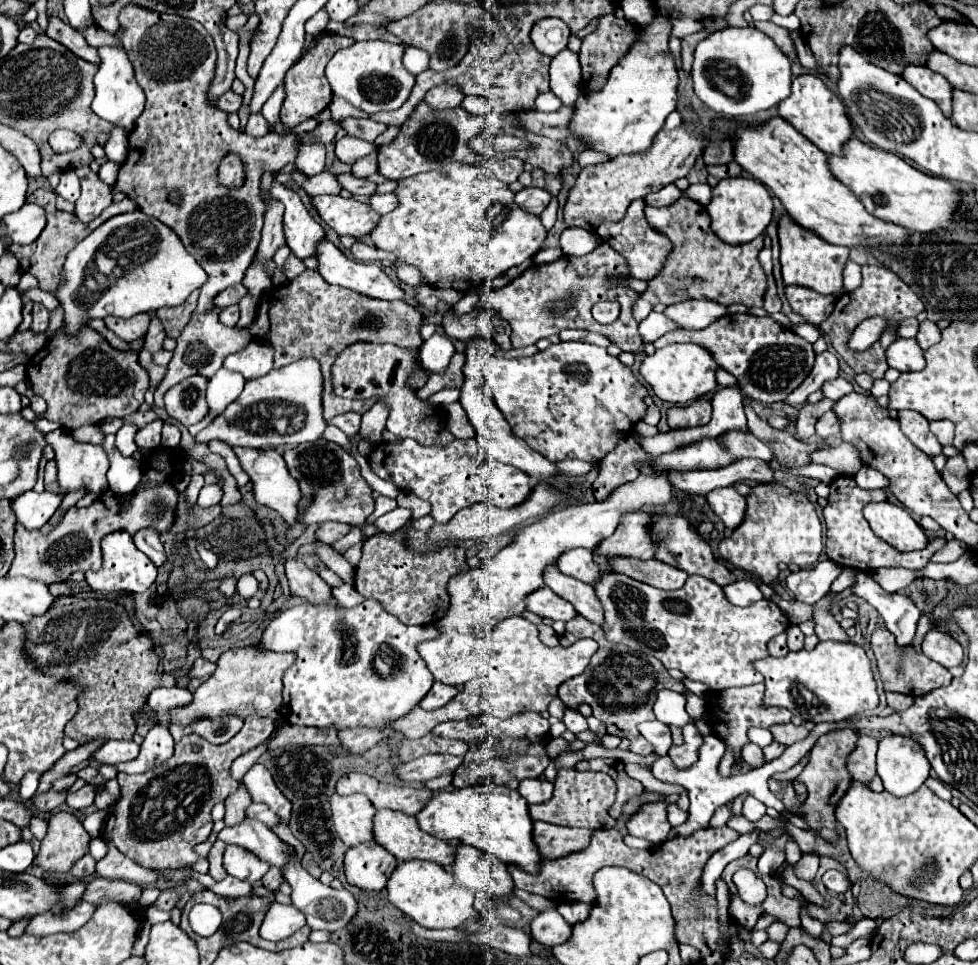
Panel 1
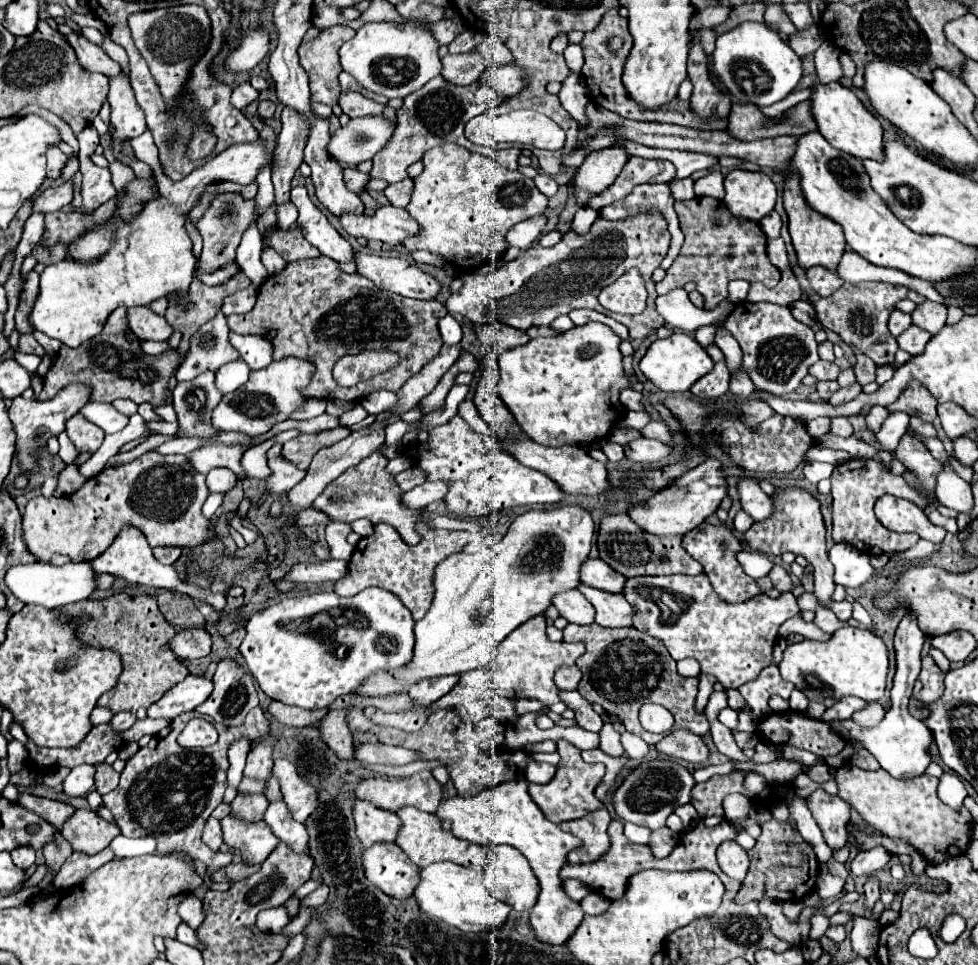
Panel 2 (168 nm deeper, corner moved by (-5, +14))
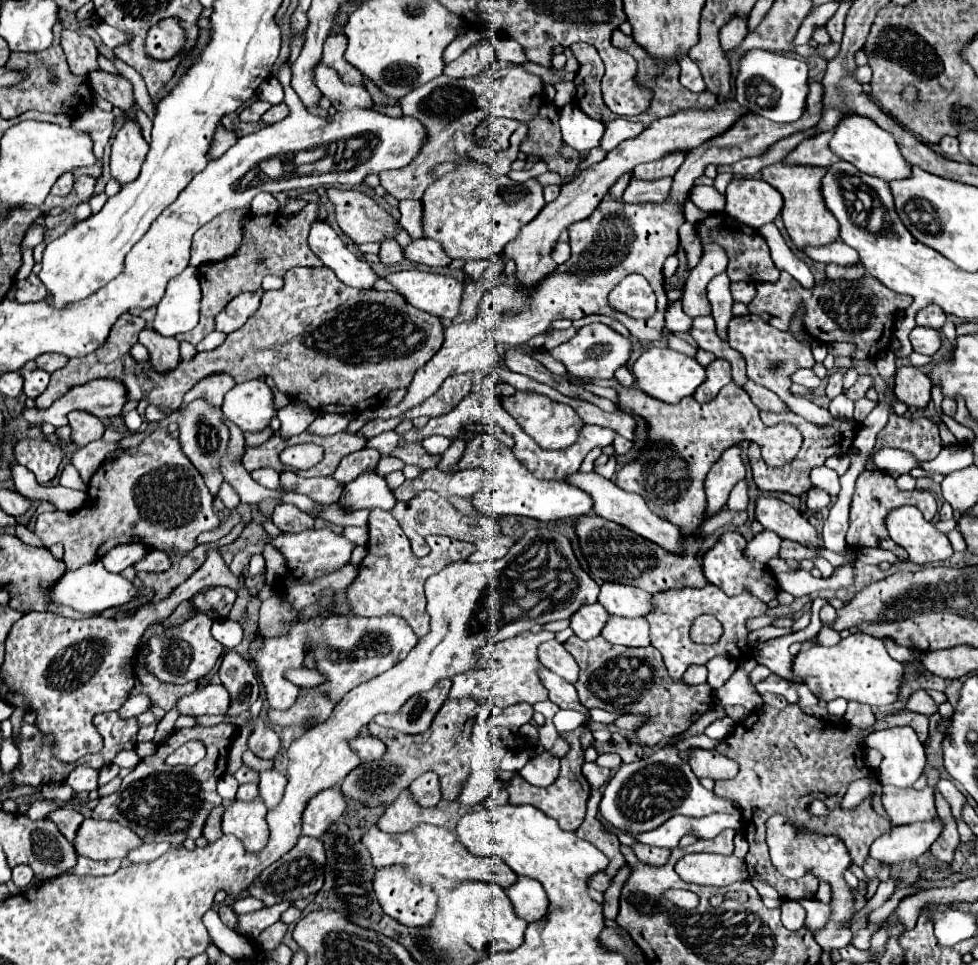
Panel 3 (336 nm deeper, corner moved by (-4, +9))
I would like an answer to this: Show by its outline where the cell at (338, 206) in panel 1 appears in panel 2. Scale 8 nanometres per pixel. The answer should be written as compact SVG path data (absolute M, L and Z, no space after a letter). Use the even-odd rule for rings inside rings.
M382 206L374 216L342 216L340 224L354 238L380 240L392 248L420 232L418 222L406 210L394 206Z

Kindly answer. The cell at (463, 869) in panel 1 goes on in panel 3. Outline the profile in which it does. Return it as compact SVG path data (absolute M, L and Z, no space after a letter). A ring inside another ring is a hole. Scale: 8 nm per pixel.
M517 877L517 881L513 885L509 885L509 889L505 889L515 913L525 919L527 923L537 921L545 915L549 899L543 891L543 885L537 883L531 877Z

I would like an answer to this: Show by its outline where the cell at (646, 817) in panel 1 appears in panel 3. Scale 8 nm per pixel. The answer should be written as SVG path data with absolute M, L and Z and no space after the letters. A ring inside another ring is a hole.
M665 745L657 753L649 757L641 757L641 761L621 765L603 791L599 811L609 825L639 835L657 829L673 815L705 817L717 811L739 813L739 805L717 797L713 791L703 789L695 773L691 771L689 763L681 759L681 749L677 749L677 745Z

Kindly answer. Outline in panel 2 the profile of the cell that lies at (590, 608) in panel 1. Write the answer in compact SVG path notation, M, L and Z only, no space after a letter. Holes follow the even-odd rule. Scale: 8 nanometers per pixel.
M584 586L578 588L596 608L596 622L604 628L628 628L632 626L634 608L626 602L624 596L610 596L606 592L598 592L596 588Z

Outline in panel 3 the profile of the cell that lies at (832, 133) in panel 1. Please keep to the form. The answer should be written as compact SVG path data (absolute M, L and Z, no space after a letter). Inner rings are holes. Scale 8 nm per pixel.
M851 113L849 117L841 119L841 125L837 125L837 129L829 141L829 147L839 159L853 163L861 173L875 175L883 181L909 177L911 163L907 163L903 159L903 155L899 153L895 139L887 131L879 129L879 125L875 121L869 121L867 117L859 117L855 113Z

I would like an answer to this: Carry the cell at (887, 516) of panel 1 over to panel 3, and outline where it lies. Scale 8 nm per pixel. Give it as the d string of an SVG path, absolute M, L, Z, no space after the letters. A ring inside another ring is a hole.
M903 505L889 511L885 525L889 537L909 553L909 561L913 563L923 565L945 561L953 555L953 547L945 533L937 531L935 525L929 523L917 507Z

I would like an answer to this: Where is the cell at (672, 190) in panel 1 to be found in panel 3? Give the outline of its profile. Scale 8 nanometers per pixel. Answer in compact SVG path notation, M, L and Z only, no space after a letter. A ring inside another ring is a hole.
M689 197L685 199L683 209L685 209L685 221L689 221L689 223L691 223L691 221L701 221L701 219L705 217L705 213L703 213L701 209L697 209Z

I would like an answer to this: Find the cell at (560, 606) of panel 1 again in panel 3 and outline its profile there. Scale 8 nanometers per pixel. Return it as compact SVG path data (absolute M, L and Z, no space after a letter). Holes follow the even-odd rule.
M593 603L593 605L583 605L577 613L571 617L571 629L579 639L593 639L601 633L605 621L607 621L607 611L603 605Z

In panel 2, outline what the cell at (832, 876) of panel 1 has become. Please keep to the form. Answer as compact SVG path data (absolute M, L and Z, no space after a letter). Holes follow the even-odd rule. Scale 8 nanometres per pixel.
M876 846L872 850L866 850L866 852L860 852L852 862L850 862L850 874L854 876L872 876L874 872L886 868L886 864L892 860L892 854L882 848L882 846Z

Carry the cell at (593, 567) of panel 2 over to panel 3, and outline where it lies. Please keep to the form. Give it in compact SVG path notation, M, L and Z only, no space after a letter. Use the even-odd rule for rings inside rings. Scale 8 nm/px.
M603 583L599 603L613 615L643 617L651 611L651 595L633 585Z

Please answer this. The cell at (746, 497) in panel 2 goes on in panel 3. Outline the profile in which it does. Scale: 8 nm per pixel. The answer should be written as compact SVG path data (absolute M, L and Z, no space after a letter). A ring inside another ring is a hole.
M757 497L755 519L765 529L775 531L781 539L791 539L807 547L823 547L815 527L811 527L811 523L797 509L775 497Z

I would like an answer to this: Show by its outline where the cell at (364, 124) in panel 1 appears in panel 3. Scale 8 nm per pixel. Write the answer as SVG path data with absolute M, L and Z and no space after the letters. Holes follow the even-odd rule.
M319 63L315 69L315 83L321 89L323 97L327 97L337 111L349 111L353 107L373 109L373 99L369 97L365 87L345 85L343 81L339 81L337 73L323 63Z

